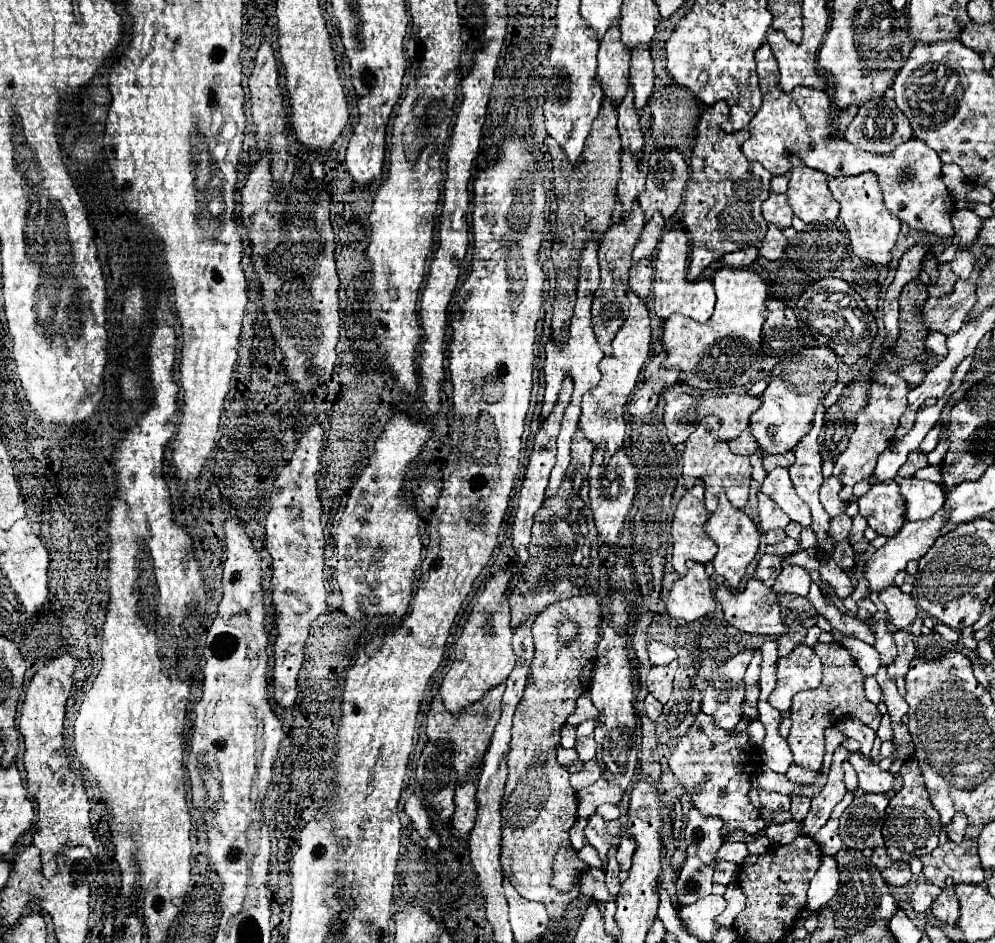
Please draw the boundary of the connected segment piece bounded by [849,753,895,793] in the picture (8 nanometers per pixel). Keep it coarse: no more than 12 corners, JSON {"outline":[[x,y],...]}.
{"outline":[[849,753],[865,793],[887,793],[893,775],[861,753]]}

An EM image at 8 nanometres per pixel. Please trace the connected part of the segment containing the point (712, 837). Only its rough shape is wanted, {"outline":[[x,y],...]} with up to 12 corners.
{"outline":[[691,807],[687,855],[709,865],[723,845],[723,819]]}

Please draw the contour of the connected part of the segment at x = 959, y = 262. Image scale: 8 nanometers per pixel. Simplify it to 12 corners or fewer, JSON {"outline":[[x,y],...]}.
{"outline":[[957,249],[951,269],[957,277],[971,275],[975,257],[969,249]]}

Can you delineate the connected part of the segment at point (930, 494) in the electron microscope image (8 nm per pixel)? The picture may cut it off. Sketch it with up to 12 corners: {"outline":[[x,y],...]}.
{"outline":[[929,481],[901,487],[907,521],[943,507],[943,487]]}

